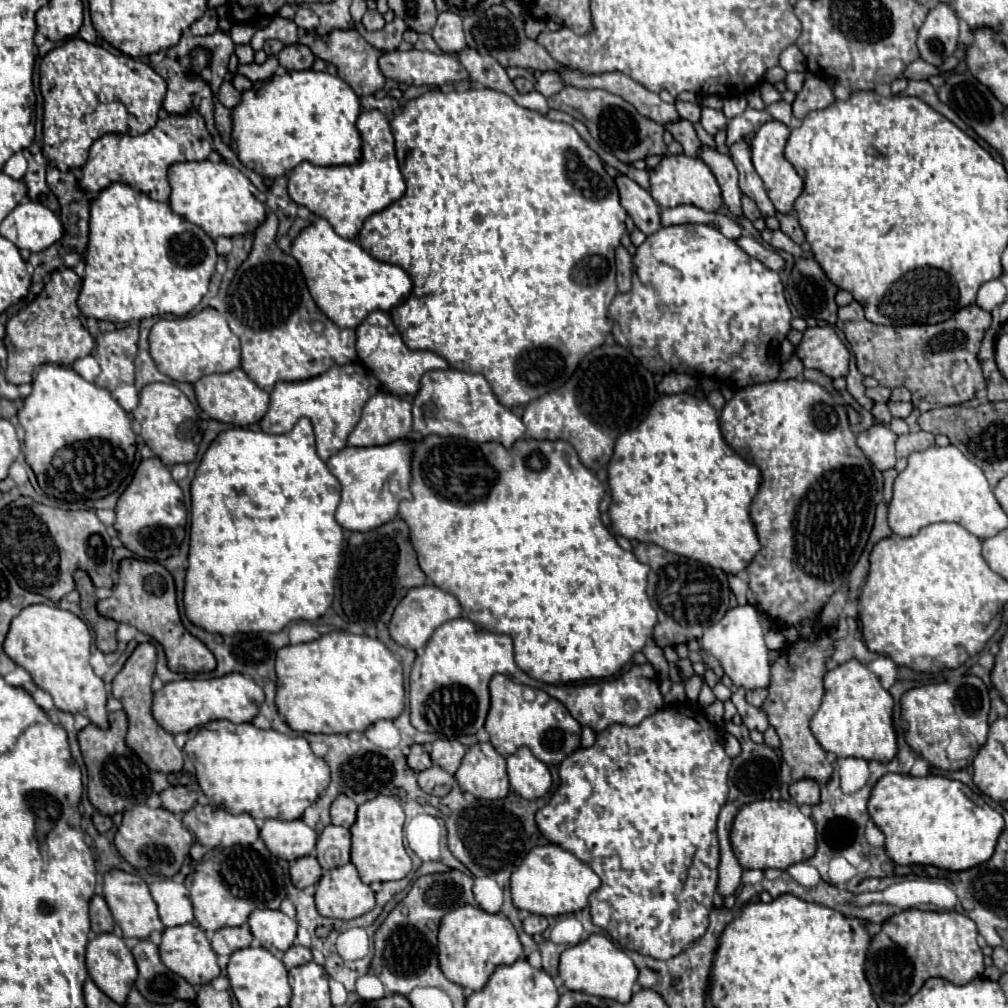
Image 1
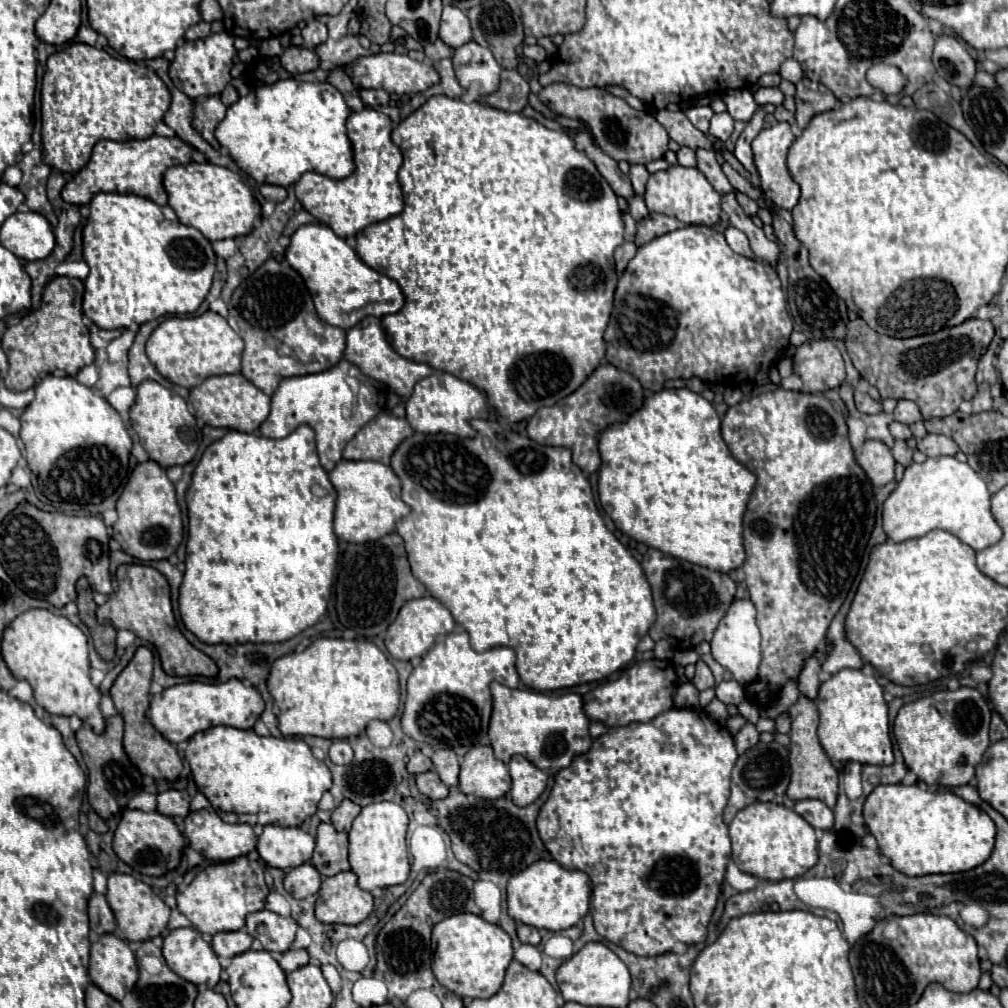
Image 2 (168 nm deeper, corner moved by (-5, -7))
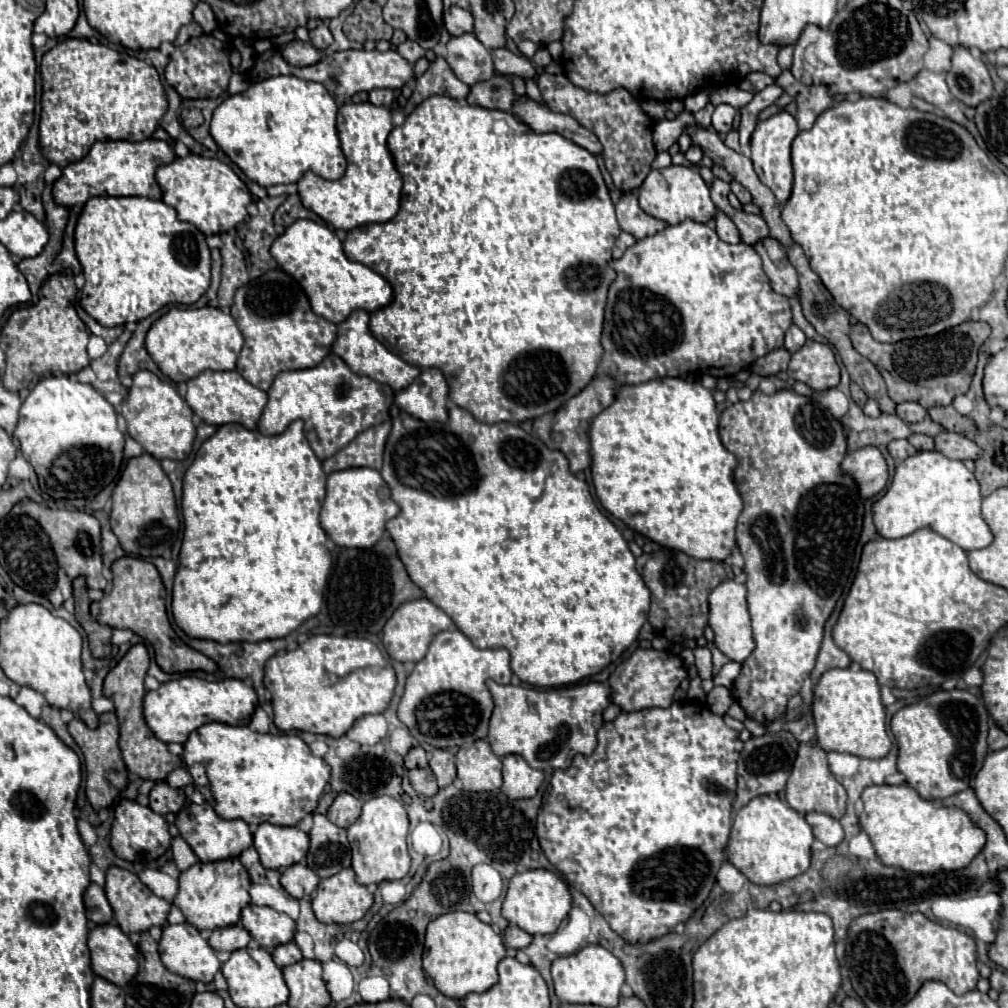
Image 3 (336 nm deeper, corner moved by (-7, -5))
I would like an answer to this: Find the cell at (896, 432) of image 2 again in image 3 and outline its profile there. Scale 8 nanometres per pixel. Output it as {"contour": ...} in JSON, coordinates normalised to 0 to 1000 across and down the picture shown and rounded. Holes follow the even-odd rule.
{"contour":[[[905,431],[901,435],[901,438],[909,444],[909,446],[927,446],[927,437],[923,433],[917,431]]]}

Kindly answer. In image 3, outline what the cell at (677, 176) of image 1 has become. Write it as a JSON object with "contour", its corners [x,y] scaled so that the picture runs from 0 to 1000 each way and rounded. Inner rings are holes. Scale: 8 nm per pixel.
{"contour":[[[663,165],[657,169],[645,169],[645,173],[641,175],[641,179],[633,188],[633,198],[635,198],[635,206],[641,212],[661,222],[675,222],[681,216],[700,222],[710,212],[700,181],[685,165]]]}

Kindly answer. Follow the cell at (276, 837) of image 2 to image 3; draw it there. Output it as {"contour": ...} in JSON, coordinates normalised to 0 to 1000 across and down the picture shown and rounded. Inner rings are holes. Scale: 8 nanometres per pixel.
{"contour":[[[258,817],[252,825],[252,841],[264,861],[276,863],[298,855],[304,849],[308,831],[296,821],[282,821],[272,817]]]}

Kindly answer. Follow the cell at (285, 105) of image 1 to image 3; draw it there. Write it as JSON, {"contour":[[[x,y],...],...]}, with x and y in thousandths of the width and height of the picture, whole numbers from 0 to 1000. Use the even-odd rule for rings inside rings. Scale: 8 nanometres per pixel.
{"contour":[[[272,75],[248,83],[242,91],[226,95],[214,109],[208,121],[208,135],[222,153],[252,181],[266,187],[272,183],[290,183],[302,171],[312,171],[323,179],[335,179],[343,171],[343,157],[337,149],[333,131],[335,105],[325,89],[315,81],[304,81],[294,75]]]}

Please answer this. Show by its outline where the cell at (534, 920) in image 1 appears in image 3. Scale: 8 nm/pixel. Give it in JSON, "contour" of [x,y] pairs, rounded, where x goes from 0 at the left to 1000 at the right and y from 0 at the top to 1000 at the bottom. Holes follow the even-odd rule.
{"contour":[[[504,917],[504,921],[500,923],[498,931],[500,931],[502,940],[512,940],[512,942],[522,940],[522,938],[528,935],[528,929],[522,927],[520,923],[516,923],[516,921],[510,919],[510,917]]]}

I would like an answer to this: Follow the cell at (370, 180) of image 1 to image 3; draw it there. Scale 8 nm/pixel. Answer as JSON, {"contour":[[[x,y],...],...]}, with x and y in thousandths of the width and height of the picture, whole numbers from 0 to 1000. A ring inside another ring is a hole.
{"contour":[[[367,101],[339,103],[335,107],[333,127],[339,151],[345,161],[343,171],[333,181],[321,179],[313,173],[302,173],[296,181],[300,202],[315,212],[321,220],[339,228],[349,228],[369,220],[385,220],[395,210],[399,192],[399,177],[383,147],[383,137],[391,127],[387,109]]]}

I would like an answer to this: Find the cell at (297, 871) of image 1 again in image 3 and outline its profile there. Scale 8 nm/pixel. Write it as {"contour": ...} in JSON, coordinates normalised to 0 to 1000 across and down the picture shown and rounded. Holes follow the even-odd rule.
{"contour":[[[290,857],[280,865],[278,877],[290,891],[298,893],[310,887],[310,883],[315,879],[315,869],[302,857]]]}

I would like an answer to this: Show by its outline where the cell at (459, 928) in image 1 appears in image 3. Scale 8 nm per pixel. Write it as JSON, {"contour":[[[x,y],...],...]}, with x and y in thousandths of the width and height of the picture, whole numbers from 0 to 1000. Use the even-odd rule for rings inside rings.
{"contour":[[[444,905],[431,911],[423,921],[421,964],[431,972],[431,978],[444,990],[458,992],[466,984],[482,984],[494,974],[492,958],[502,948],[498,929],[484,917],[476,915],[466,905]]]}

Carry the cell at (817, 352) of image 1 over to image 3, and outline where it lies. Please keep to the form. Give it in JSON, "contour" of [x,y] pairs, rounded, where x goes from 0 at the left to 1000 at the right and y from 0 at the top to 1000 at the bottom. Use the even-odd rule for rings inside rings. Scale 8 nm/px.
{"contour":[[[802,337],[792,349],[786,351],[782,373],[802,381],[806,387],[821,387],[833,379],[833,365],[823,343]]]}

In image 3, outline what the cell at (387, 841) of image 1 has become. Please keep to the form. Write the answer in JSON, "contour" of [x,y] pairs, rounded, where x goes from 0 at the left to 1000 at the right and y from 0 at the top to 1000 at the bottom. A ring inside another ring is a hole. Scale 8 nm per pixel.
{"contour":[[[375,790],[361,796],[357,812],[345,821],[345,833],[349,839],[349,863],[353,865],[353,875],[363,879],[363,877],[375,877],[379,873],[401,871],[407,863],[407,847],[403,831],[405,831],[405,808],[395,794],[391,794],[389,790]]]}

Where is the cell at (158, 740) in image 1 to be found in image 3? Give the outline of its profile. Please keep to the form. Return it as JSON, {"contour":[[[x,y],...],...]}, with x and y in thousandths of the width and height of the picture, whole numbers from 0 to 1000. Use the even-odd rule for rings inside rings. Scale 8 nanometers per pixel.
{"contour":[[[133,639],[125,651],[107,667],[107,671],[103,673],[103,690],[109,692],[113,696],[115,702],[115,710],[119,716],[119,744],[121,744],[121,754],[125,758],[125,762],[133,768],[137,768],[143,774],[151,774],[151,776],[161,776],[165,774],[165,770],[181,760],[181,752],[173,750],[167,746],[165,738],[161,734],[157,734],[149,722],[143,716],[141,710],[141,694],[145,688],[143,683],[143,671],[147,665],[147,645],[143,639]]]}

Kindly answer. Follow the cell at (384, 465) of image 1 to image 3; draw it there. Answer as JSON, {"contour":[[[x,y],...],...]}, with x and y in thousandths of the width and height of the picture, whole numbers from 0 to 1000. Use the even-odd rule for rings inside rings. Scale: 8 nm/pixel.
{"contour":[[[347,464],[329,468],[325,472],[323,494],[317,506],[317,522],[333,542],[367,544],[379,534],[381,520],[395,508],[397,504],[387,494],[387,484],[383,482],[375,466]]]}

